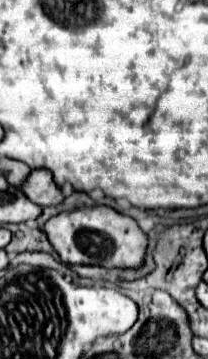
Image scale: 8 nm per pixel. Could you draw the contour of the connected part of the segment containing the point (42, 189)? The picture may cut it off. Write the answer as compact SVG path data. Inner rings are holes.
M33 169L25 179L21 191L25 191L25 197L41 207L57 205L63 199L61 189L55 185L51 177L51 171L45 171L45 169Z

